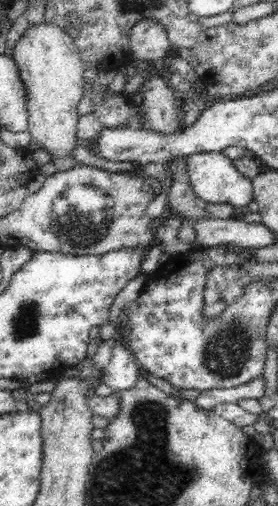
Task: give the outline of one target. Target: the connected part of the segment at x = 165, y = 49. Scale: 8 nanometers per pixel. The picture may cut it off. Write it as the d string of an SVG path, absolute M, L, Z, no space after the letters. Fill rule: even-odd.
M148 18L132 26L129 46L129 53L133 58L151 61L156 65L172 52L166 29L157 20Z

